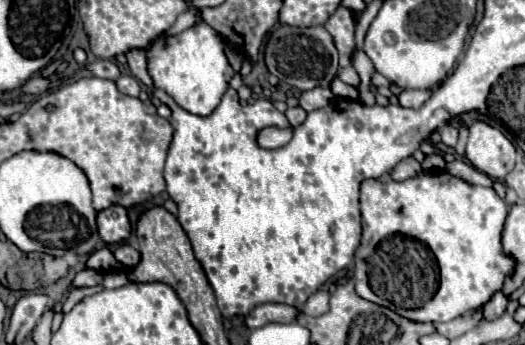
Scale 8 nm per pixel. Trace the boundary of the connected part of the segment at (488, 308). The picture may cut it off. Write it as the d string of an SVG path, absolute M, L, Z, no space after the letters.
M496 292L490 302L486 302L482 306L482 314L484 314L484 320L494 320L494 318L500 318L504 312L506 312L506 304L508 304L508 298L502 294L502 292Z

